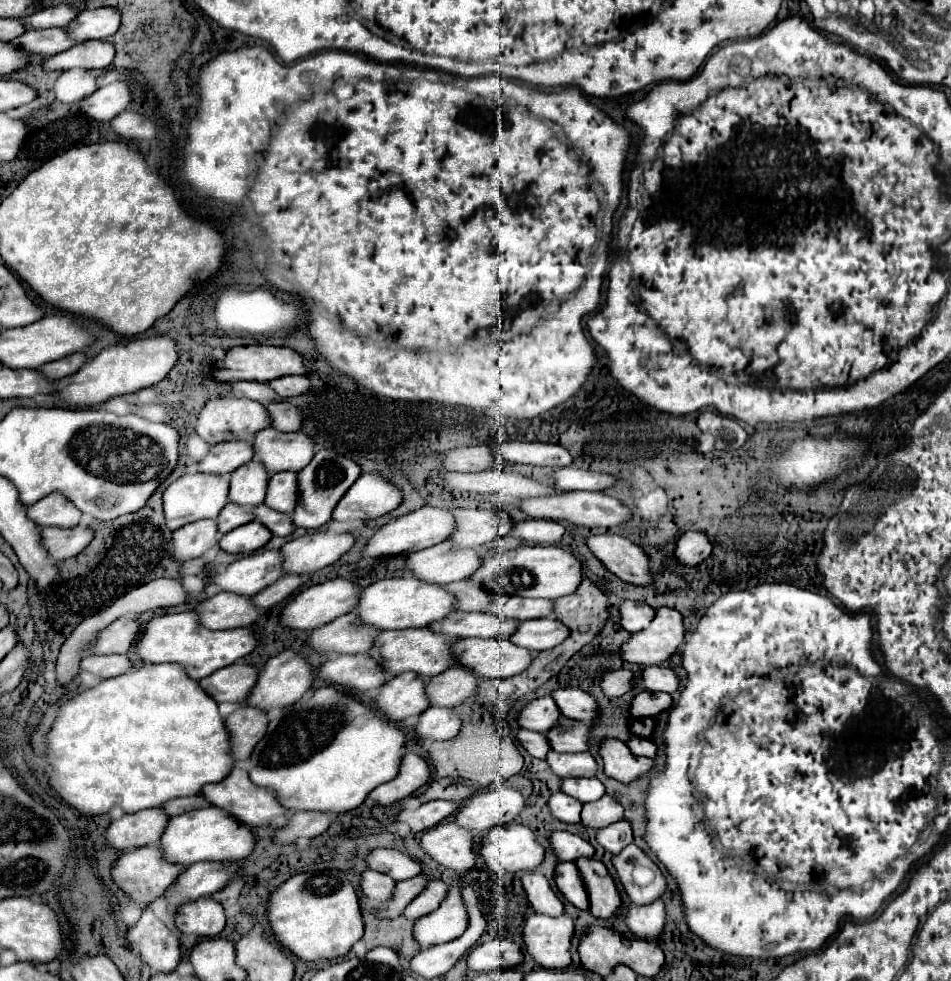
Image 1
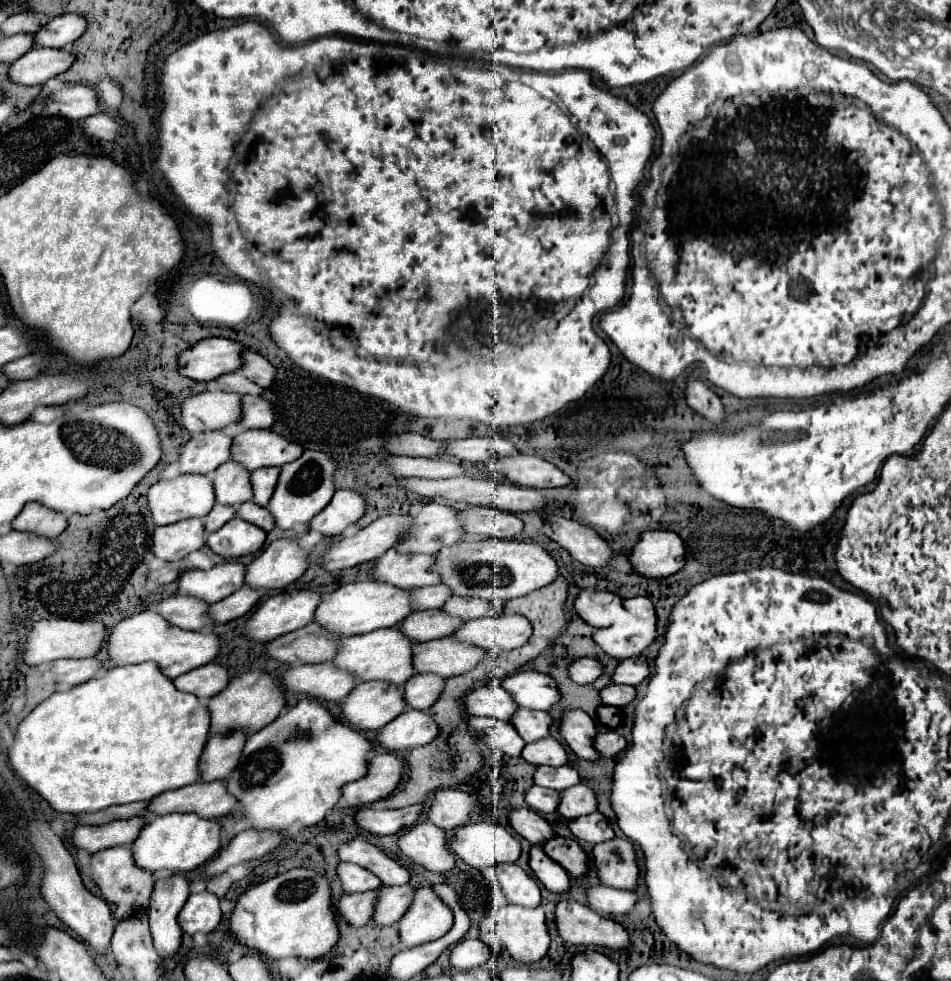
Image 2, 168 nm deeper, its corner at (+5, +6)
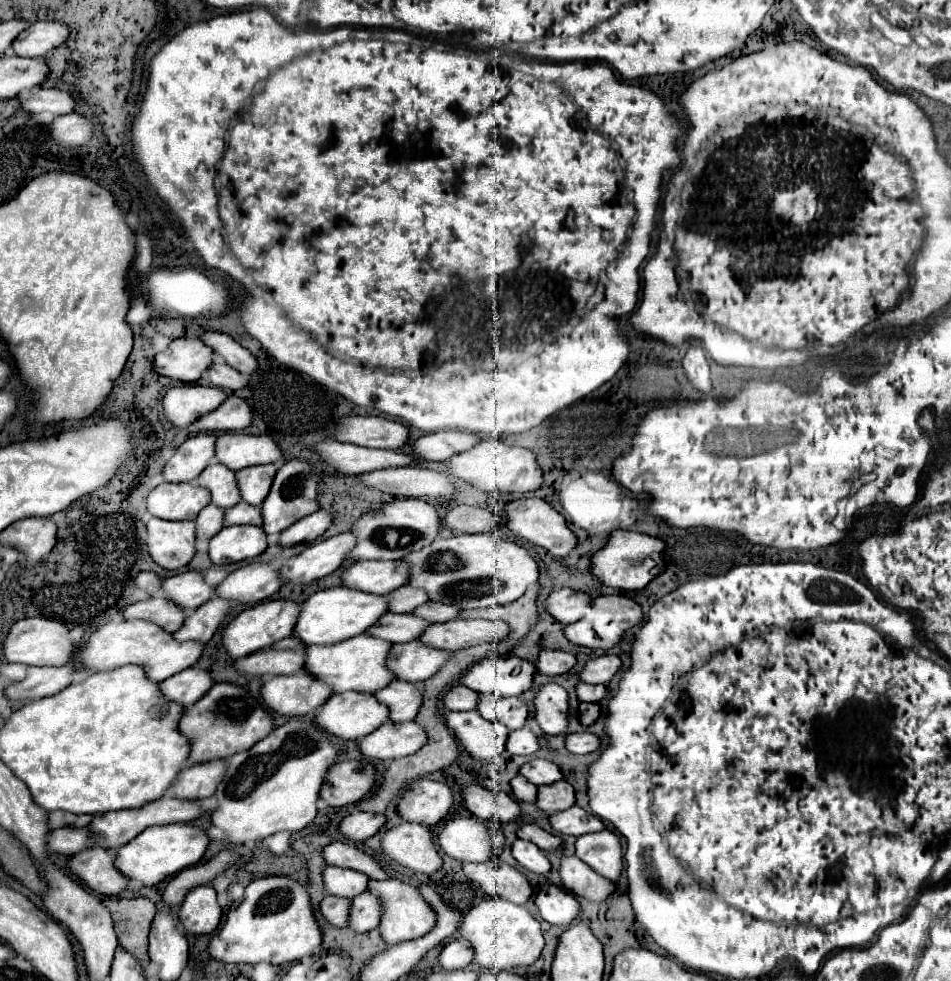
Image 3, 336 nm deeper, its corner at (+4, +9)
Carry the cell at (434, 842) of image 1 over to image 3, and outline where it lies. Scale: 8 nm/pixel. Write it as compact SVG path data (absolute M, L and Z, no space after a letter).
M401 823L383 835L381 845L393 861L417 873L433 875L443 867L443 859L435 849L433 833L429 827L421 827L417 823Z

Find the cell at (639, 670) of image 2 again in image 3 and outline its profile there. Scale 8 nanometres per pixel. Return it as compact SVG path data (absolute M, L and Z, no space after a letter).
M609 653L609 655L601 655L601 657L595 657L595 659L591 659L587 665L585 665L585 669L583 669L583 673L579 675L579 679L583 681L583 683L591 683L591 685L597 685L597 683L609 683L617 673L619 673L619 669L621 669L621 659L619 659L619 655L615 655L615 653Z

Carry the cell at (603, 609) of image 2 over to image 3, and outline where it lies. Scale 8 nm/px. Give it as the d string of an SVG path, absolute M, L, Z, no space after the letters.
M567 587L551 591L551 595L547 597L549 613L565 625L575 623L577 619L583 619L585 611L589 611L589 603L593 603L593 601L587 593L567 589Z

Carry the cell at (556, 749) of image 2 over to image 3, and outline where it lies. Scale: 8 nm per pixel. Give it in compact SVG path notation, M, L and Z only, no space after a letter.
M527 727L511 731L507 739L507 751L511 755L535 755L541 749L539 737L531 733Z

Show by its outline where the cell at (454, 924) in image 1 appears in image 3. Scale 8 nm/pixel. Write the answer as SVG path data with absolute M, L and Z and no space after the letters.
M371 879L367 891L373 891L383 901L383 917L381 917L379 931L383 939L387 941L387 945L397 945L401 941L419 939L421 935L427 935L437 923L437 913L429 907L429 903L425 903L419 889L409 883L403 883L399 879L385 879L385 881Z

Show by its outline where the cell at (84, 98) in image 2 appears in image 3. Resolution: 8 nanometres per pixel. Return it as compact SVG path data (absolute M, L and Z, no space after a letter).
M39 87L33 93L29 93L27 97L23 95L23 109L27 113L53 113L53 115L65 115L69 111L75 111L75 97L65 91L65 89L57 89L57 87Z

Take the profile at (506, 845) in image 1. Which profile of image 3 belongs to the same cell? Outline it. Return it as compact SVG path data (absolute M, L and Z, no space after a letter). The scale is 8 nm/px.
M455 817L445 823L439 833L441 849L459 859L461 863L483 863L493 857L493 849L497 847L497 855L501 853L505 837L493 835L481 821L475 817Z

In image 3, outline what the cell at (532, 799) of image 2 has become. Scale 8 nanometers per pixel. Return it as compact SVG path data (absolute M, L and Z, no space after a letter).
M517 775L511 781L511 787L513 787L513 797L517 801L523 801L523 803L535 803L537 801L537 787L533 783L529 783L525 777Z

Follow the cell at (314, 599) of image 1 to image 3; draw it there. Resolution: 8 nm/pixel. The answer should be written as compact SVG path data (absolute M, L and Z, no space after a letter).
M275 599L275 601L263 601L251 609L245 609L243 613L239 613L225 629L223 629L223 645L227 649L227 653L233 659L245 657L253 651L259 651L263 647L273 645L275 641L289 637L291 631L295 629L297 617L301 613L301 605L291 601L291 599Z

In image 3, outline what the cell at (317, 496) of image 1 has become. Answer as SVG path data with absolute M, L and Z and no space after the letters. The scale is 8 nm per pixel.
M289 459L289 461L285 461L279 467L279 471L275 475L275 481L271 485L271 491L269 491L267 499L261 505L263 529L267 533L281 533L287 527L291 527L295 521L299 521L303 517L307 517L309 513L317 511L319 509L317 485L319 485L319 477L317 477L315 467L311 463L307 463L305 459Z

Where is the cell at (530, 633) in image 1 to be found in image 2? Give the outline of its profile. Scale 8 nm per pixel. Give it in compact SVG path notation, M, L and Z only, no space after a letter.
M502 614L494 618L468 620L452 634L452 638L484 650L502 652L522 646L528 640L528 634L532 634L532 624L524 616Z

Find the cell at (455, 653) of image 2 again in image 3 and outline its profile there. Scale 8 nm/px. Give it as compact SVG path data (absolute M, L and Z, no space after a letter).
M411 641L393 645L387 665L395 671L397 679L421 683L431 679L451 657L453 651L441 651L435 647L425 647L421 641Z

